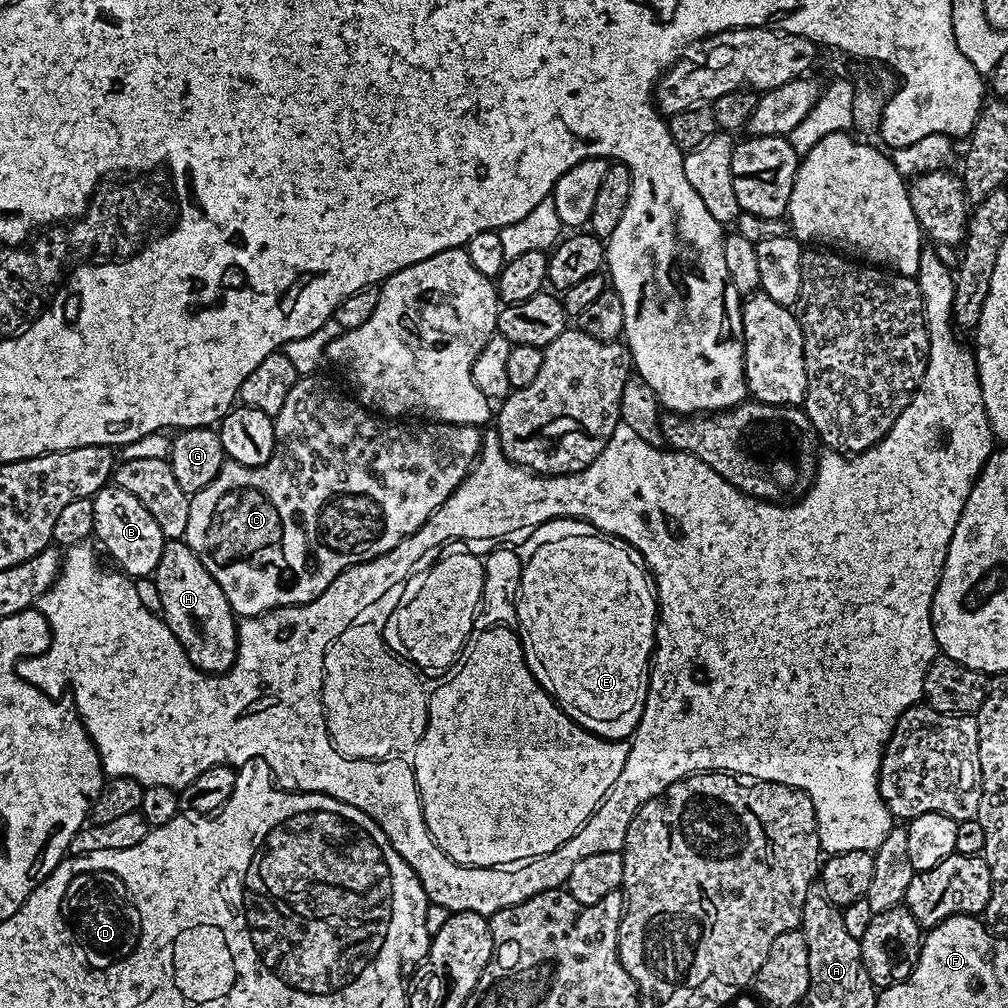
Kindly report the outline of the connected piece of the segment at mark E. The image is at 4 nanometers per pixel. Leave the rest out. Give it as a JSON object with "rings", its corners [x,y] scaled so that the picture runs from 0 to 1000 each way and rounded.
{"rings":[[[587,531],[591,532],[556,532],[553,536],[544,536],[541,540],[534,541],[532,545],[529,543],[525,547],[524,554],[520,557],[520,563],[516,565],[516,578],[512,581],[512,619],[516,623],[516,636],[526,644],[530,673],[551,692],[554,701],[566,704],[569,713],[582,722],[599,721],[609,724],[609,722],[617,721],[623,714],[623,722],[630,724],[639,703],[641,683],[637,676],[641,671],[640,664],[644,662],[649,650],[653,595],[649,590],[648,580],[641,570],[640,561],[628,545],[618,539],[608,538],[598,531]]]}

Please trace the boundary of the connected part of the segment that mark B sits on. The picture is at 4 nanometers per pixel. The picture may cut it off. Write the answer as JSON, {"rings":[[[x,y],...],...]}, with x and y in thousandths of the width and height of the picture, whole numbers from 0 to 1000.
{"rings":[[[105,482],[90,493],[93,502],[93,532],[99,535],[98,543],[111,551],[116,564],[124,571],[150,572],[154,568],[157,558],[163,549],[165,539],[157,518],[149,511],[149,506],[133,494],[133,490],[125,490],[125,486],[114,482]]]}

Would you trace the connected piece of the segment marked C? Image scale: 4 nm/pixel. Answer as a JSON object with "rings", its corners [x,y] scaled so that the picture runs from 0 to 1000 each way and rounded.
{"rings":[[[311,371],[299,373],[294,382],[284,391],[284,399],[278,410],[272,414],[274,422],[274,441],[270,447],[270,453],[266,455],[259,464],[249,464],[239,460],[224,458],[220,466],[216,466],[216,474],[208,478],[200,486],[189,489],[187,501],[188,502],[188,518],[185,518],[185,530],[183,536],[192,550],[208,565],[212,577],[220,581],[220,589],[228,597],[231,608],[235,612],[259,611],[261,607],[269,607],[272,603],[286,603],[290,599],[306,599],[331,573],[335,573],[337,567],[342,567],[352,560],[362,560],[365,556],[375,554],[383,550],[383,546],[391,546],[399,534],[411,530],[415,522],[419,522],[454,486],[454,482],[464,473],[464,467],[472,459],[478,443],[478,429],[475,424],[467,421],[438,421],[436,419],[394,419],[389,415],[378,415],[360,405],[348,392],[336,389],[329,385],[325,377],[320,377],[320,372]]]}

